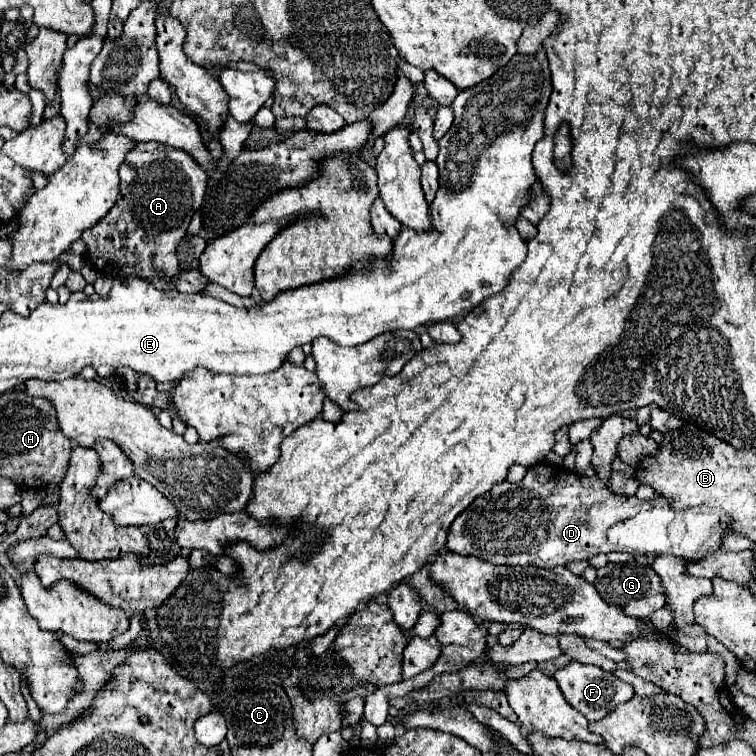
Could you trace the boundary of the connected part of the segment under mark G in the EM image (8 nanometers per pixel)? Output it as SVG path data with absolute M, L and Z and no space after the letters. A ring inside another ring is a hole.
M606 563L604 567L598 569L598 577L594 581L596 591L600 593L600 597L604 597L604 601L608 601L610 605L620 607L628 617L648 617L650 613L654 613L656 609L664 607L664 587L660 585L660 579L656 577L654 569L650 565L640 565L640 563Z

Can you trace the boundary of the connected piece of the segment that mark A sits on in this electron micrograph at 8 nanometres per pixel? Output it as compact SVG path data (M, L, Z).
M156 141L144 145L136 143L132 153L128 153L126 161L120 167L120 199L98 221L98 225L82 233L82 239L86 243L86 253L94 269L106 277L140 277L142 281L154 285L160 291L174 291L176 289L174 283L164 281L160 275L166 275L168 279L178 277L180 267L176 259L176 247L186 235L192 215L202 205L206 187L208 187L208 175L184 151L172 149L168 145L160 145Z

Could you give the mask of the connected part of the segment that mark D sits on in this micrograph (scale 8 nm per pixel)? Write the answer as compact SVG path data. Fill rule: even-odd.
M612 415L602 421L590 440L594 451L591 463L597 475L582 477L550 465L534 465L518 483L494 485L464 509L448 531L446 549L460 555L476 555L494 565L536 565L552 569L568 561L584 561L596 553L626 551L674 555L686 561L712 557L726 535L732 533L732 517L706 505L674 509L672 501L656 495L650 501L624 497L610 491L608 481L612 461L618 457L618 443L624 435L636 433L638 423L628 417Z

